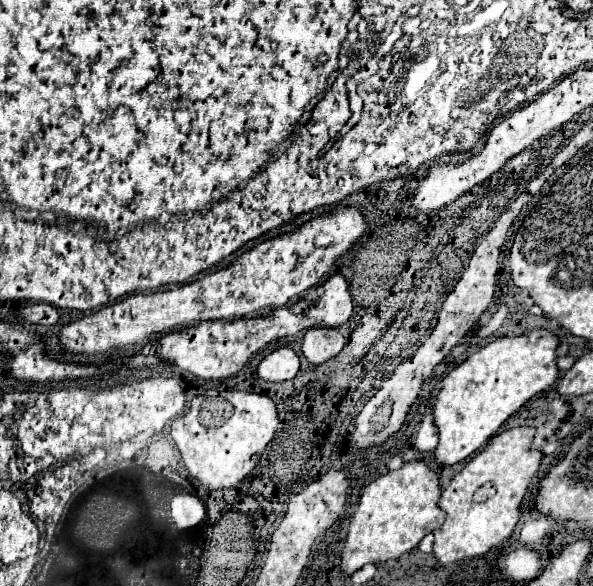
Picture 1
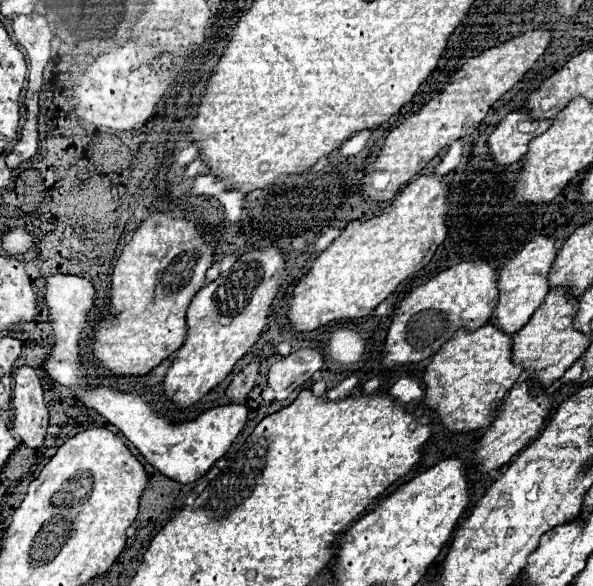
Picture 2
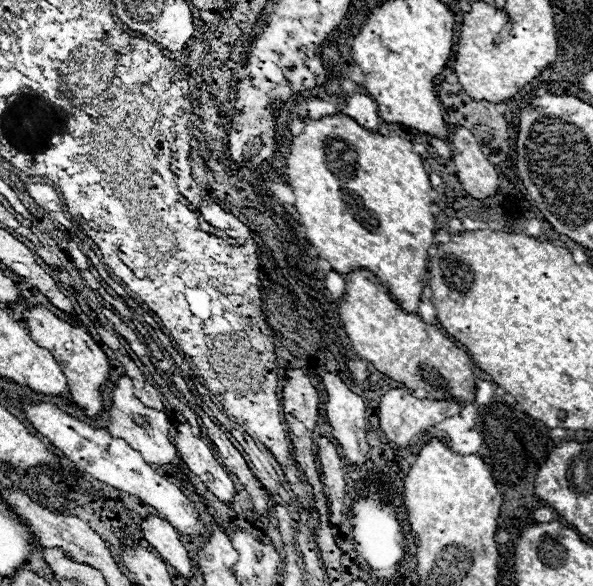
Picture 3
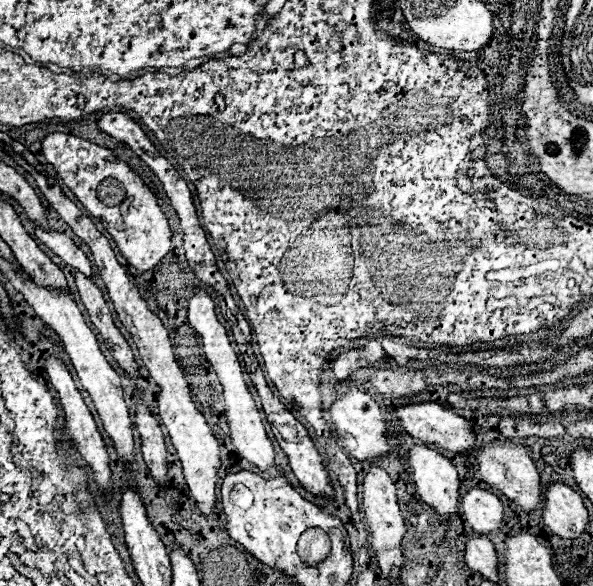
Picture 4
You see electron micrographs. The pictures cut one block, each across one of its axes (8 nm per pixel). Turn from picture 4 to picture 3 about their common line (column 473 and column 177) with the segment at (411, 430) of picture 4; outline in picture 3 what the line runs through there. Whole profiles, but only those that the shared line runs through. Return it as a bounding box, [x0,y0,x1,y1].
[174,424,234,504]

